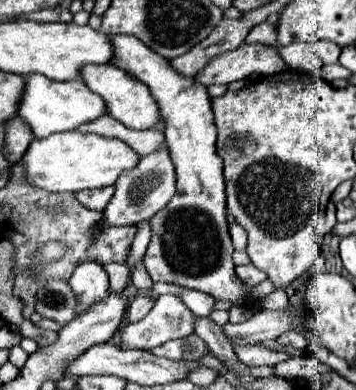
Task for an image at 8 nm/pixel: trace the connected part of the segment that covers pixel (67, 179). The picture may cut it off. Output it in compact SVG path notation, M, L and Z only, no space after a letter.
M63 131L45 139L33 139L25 155L19 159L19 165L25 169L25 177L33 187L45 189L49 193L75 193L83 189L113 185L123 171L135 167L135 161L139 161L139 155L119 139L105 139L93 133L83 135L79 131Z

